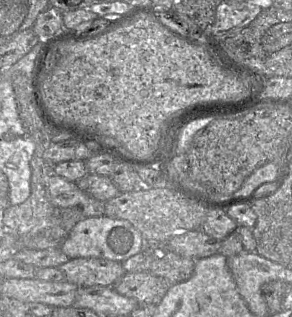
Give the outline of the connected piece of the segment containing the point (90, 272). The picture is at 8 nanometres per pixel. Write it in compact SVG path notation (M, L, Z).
M73 258L58 266L65 275L65 280L78 287L88 286L113 286L113 284L125 274L121 262L103 258Z

